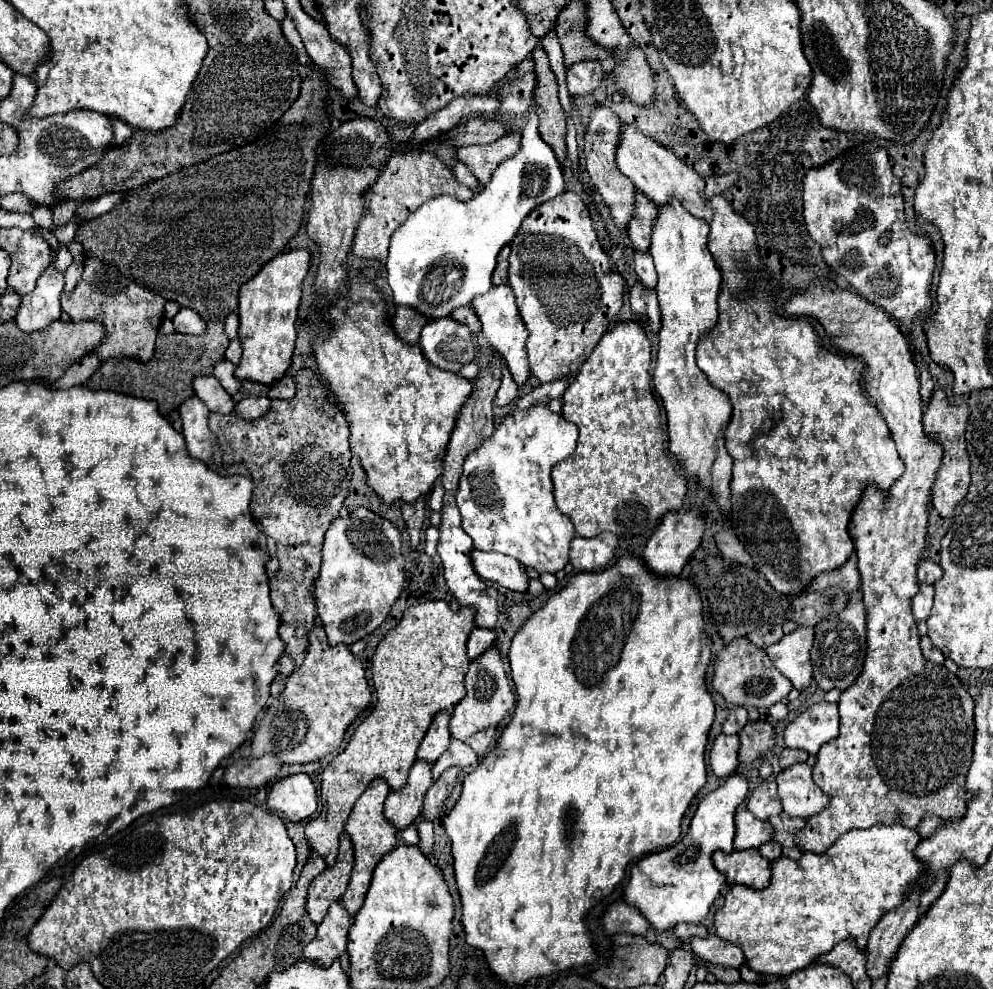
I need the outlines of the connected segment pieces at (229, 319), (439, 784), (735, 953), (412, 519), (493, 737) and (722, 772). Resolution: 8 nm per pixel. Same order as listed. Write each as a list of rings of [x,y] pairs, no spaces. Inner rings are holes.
[[[232,312],[225,318],[225,332],[230,341],[238,338],[238,331],[239,331],[238,314],[237,312]]]
[[[457,766],[447,768],[447,770],[435,780],[435,784],[429,788],[429,792],[425,794],[425,806],[423,806],[423,816],[425,816],[425,818],[433,820],[433,818],[439,814],[443,802],[447,800],[449,792],[451,792],[453,786],[455,786],[455,780],[457,780],[459,772],[461,772],[461,768],[457,768]]]
[[[709,934],[707,938],[695,938],[691,940],[691,948],[697,958],[705,962],[713,962],[727,968],[739,968],[745,962],[743,950],[715,934]]]
[[[419,498],[415,504],[401,504],[401,512],[403,512],[407,532],[411,536],[411,548],[417,548],[419,534],[427,518],[427,504],[423,498]]]
[[[485,728],[483,732],[477,732],[475,736],[469,736],[469,738],[465,740],[465,744],[467,744],[469,748],[473,748],[479,756],[485,756],[487,752],[491,752],[491,750],[495,748],[497,738],[499,738],[499,734],[497,734],[495,728]]]
[[[717,734],[713,748],[709,752],[709,764],[717,778],[727,778],[735,772],[739,764],[737,750],[739,750],[739,736]]]

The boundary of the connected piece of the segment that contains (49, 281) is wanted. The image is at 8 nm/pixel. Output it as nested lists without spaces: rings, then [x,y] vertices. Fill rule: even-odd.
[[[51,247],[51,266],[37,280],[35,290],[23,296],[15,316],[15,324],[23,332],[39,332],[41,328],[47,328],[51,322],[61,318],[59,296],[63,292],[63,272],[53,268],[56,256],[56,250]]]

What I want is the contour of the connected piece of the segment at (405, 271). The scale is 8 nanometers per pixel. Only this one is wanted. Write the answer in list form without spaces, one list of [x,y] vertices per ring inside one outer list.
[[[530,107],[527,124],[523,128],[521,150],[499,164],[491,174],[491,180],[475,194],[471,200],[461,202],[453,196],[435,196],[423,202],[393,234],[389,246],[389,260],[387,260],[387,280],[393,290],[395,304],[405,304],[415,308],[417,312],[431,316],[431,318],[445,318],[451,310],[469,304],[475,296],[485,294],[491,284],[491,274],[497,264],[497,254],[503,246],[507,246],[521,228],[521,222],[527,214],[537,208],[539,204],[555,198],[557,194],[565,192],[565,178],[553,150],[541,140],[539,136],[539,117],[534,107]]]

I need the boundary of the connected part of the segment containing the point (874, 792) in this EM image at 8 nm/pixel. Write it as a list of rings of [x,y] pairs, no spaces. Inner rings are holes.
[[[811,286],[803,296],[785,302],[783,308],[791,316],[815,316],[817,320],[821,320],[823,328],[833,338],[839,350],[865,360],[867,368],[871,370],[871,380],[865,380],[867,394],[873,398],[881,416],[885,418],[893,442],[897,444],[899,456],[905,462],[905,472],[893,482],[889,490],[883,492],[881,488],[877,488],[877,484],[867,484],[849,522],[849,534],[853,538],[859,558],[857,568],[861,574],[861,592],[867,616],[867,656],[859,680],[855,680],[855,684],[841,694],[841,734],[837,740],[823,744],[817,754],[817,764],[813,768],[813,780],[825,794],[831,796],[831,804],[819,816],[811,816],[807,820],[807,826],[795,836],[795,842],[803,852],[819,854],[829,850],[841,834],[853,828],[871,828],[875,824],[895,822],[907,828],[917,828],[919,820],[927,812],[937,814],[945,820],[965,816],[967,800],[971,800],[971,792],[965,790],[965,774],[971,764],[975,724],[971,694],[965,690],[961,680],[945,666],[937,666],[925,660],[919,648],[921,636],[911,614],[911,598],[919,592],[917,564],[923,558],[927,546],[925,536],[931,486],[939,470],[943,448],[931,442],[923,432],[919,378],[909,344],[899,326],[891,322],[887,312],[849,290],[841,290],[839,286]],[[871,734],[875,734],[875,760],[871,748]]]

